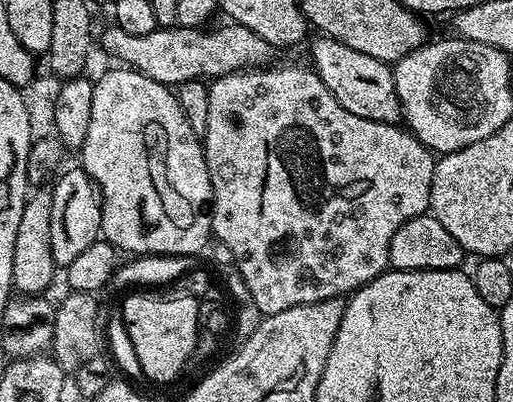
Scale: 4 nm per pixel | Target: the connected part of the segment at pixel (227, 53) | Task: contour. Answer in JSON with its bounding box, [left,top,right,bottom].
[100,24,276,88]

